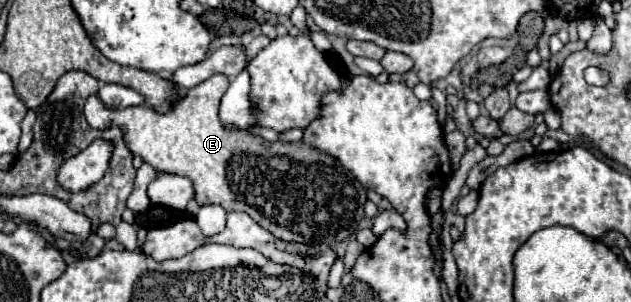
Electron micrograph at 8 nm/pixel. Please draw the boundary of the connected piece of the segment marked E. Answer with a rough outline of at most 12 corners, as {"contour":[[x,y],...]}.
{"contour":[[228,77],[170,111],[110,109],[160,173],[200,205],[248,213],[276,239],[334,245],[366,189],[332,155],[224,125]]}

